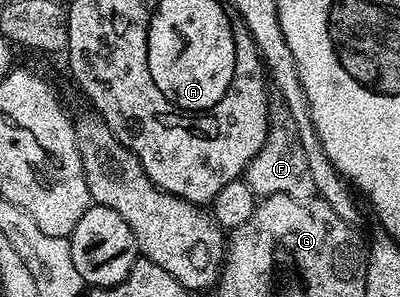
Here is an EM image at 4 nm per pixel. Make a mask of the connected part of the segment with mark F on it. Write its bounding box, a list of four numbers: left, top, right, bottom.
[246,104,316,202]

